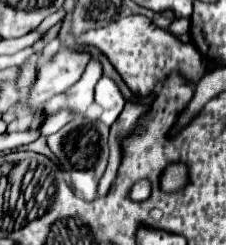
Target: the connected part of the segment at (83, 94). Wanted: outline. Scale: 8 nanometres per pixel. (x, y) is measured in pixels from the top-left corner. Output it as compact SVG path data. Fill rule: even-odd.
M92 59L88 63L88 67L84 69L78 83L74 83L68 91L46 101L45 115L50 115L58 109L70 109L70 111L74 111L90 121L98 121L102 115L102 109L94 101L94 87L96 87L100 77L102 77L102 63L98 59Z

